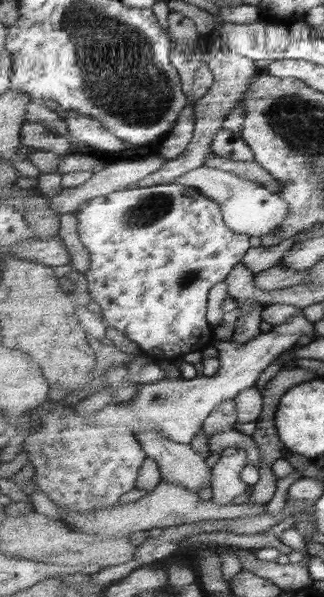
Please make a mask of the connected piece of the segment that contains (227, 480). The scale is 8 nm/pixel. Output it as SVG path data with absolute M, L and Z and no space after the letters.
M242 448L230 457L220 455L213 466L213 497L210 502L227 505L248 490L249 484L240 479L247 462L246 450Z

